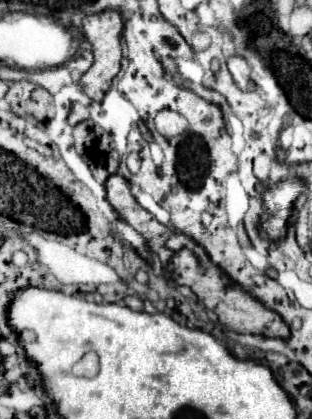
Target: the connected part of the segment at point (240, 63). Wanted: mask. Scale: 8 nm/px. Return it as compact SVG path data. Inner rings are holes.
M230 54L228 56L228 70L230 70L234 82L242 90L246 90L248 84L250 84L250 66L248 66L248 62L242 56L238 56L238 54Z

